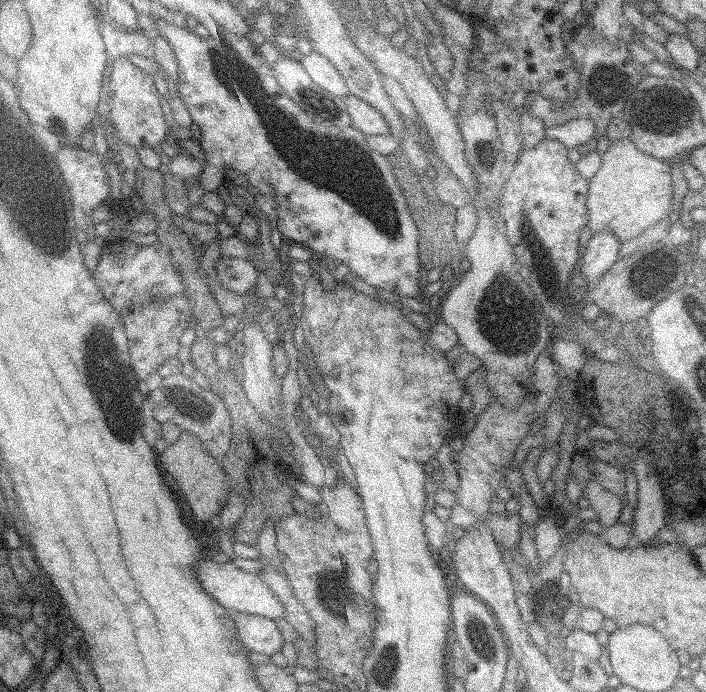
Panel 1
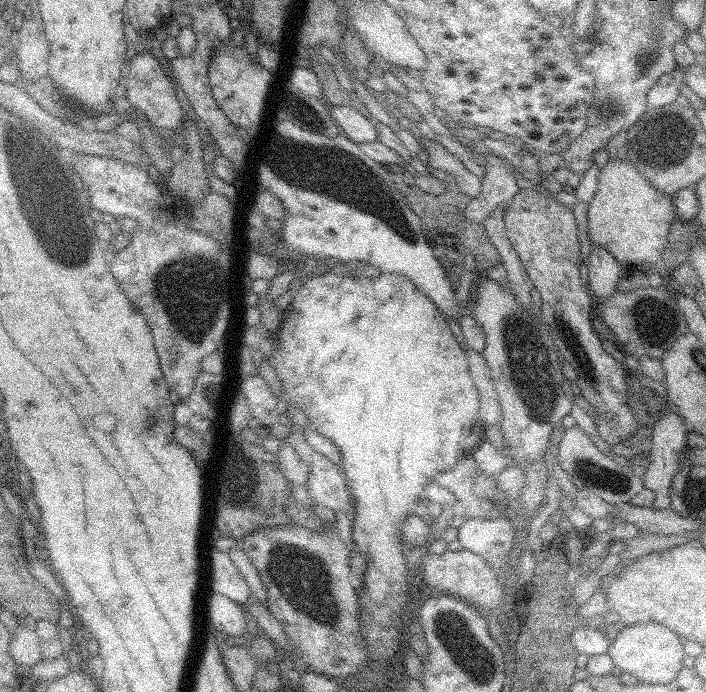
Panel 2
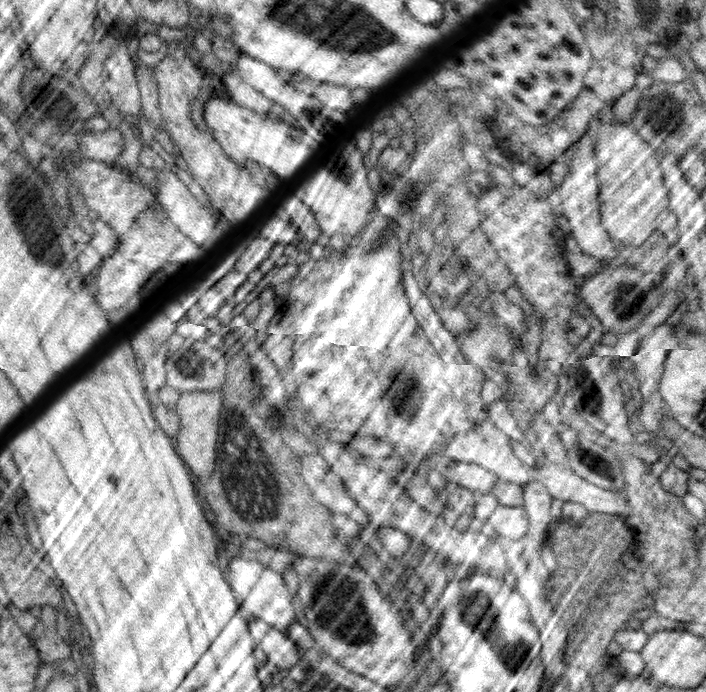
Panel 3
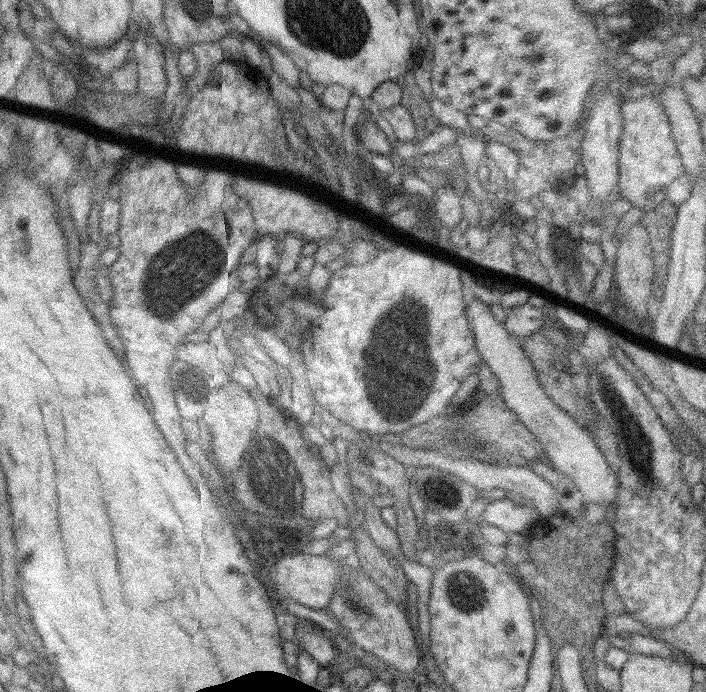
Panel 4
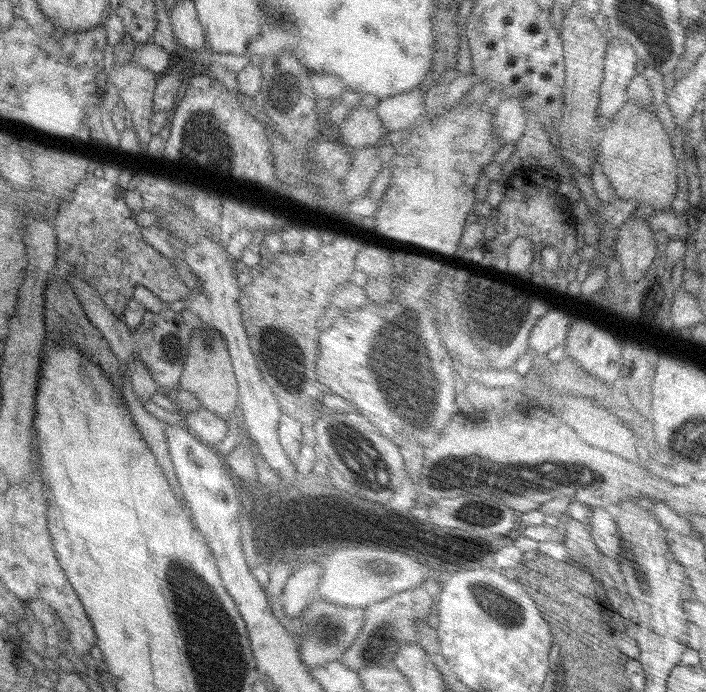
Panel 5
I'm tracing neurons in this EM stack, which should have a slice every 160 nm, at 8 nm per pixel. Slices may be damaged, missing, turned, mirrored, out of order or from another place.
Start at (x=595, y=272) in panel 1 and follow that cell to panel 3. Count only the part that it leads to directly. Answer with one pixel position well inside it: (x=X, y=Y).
(x=579, y=191)

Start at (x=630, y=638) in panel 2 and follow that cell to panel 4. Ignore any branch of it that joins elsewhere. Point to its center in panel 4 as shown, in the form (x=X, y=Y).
(x=649, y=682)

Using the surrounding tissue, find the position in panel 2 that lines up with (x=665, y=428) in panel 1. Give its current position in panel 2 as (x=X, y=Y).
(x=681, y=452)

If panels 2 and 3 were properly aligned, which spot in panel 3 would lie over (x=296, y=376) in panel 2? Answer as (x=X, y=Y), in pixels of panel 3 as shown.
(x=317, y=364)

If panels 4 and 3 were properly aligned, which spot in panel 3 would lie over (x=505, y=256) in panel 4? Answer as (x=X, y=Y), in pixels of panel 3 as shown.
(x=469, y=227)

